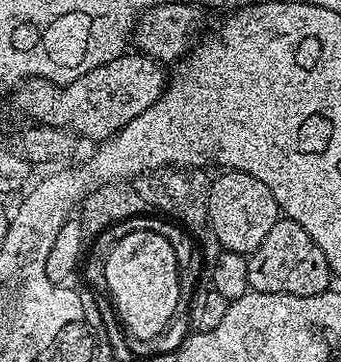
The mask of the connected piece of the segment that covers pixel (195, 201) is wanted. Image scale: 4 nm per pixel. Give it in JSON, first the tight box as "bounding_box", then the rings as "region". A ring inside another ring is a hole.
{"bounding_box":[133,168,223,266],"region":[[[200,168],[162,169],[158,172],[144,173],[136,177],[133,186],[151,210],[157,208],[162,211],[159,211],[162,215],[180,222],[180,225],[195,240],[204,263],[210,266],[223,249],[209,222],[208,190],[211,178],[207,174],[204,169]]]}

